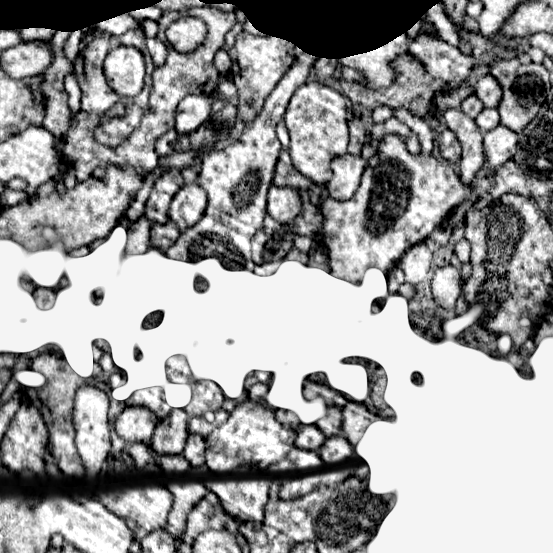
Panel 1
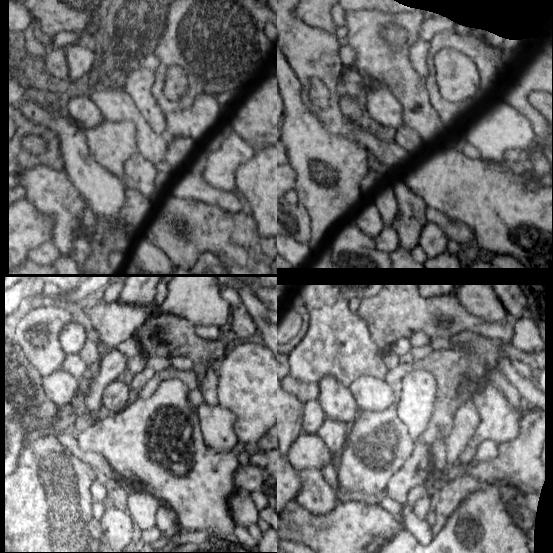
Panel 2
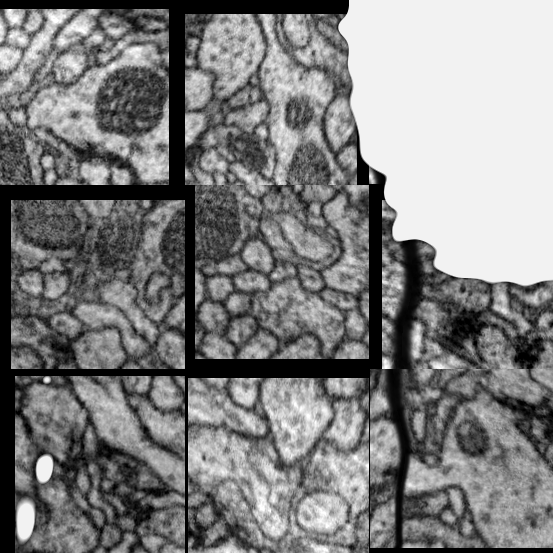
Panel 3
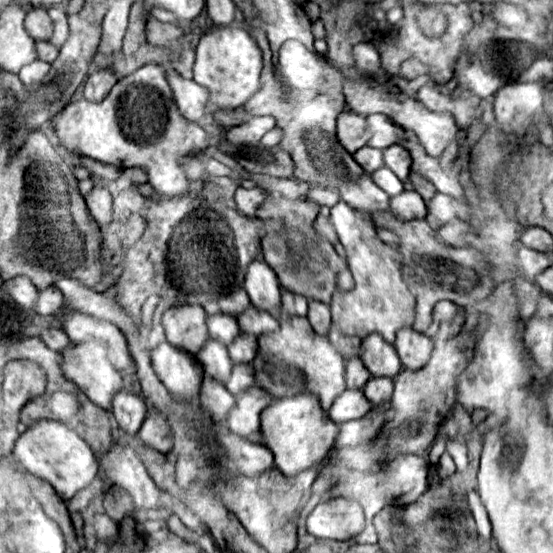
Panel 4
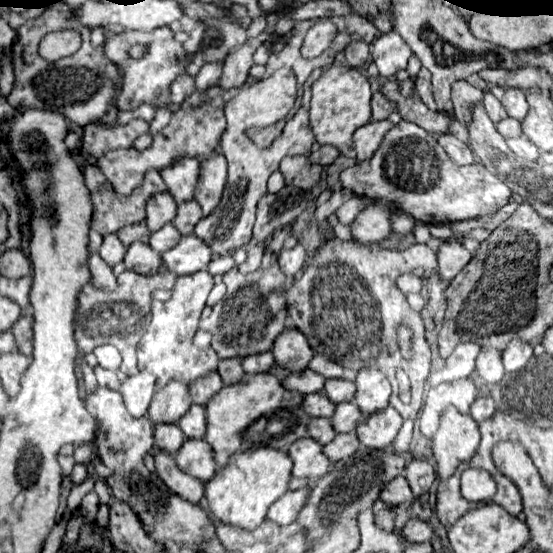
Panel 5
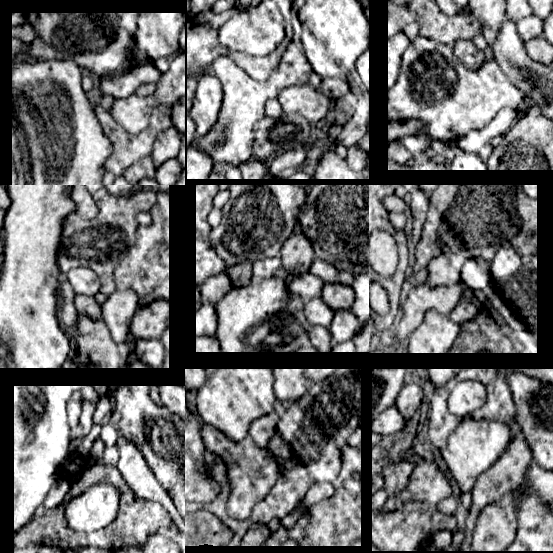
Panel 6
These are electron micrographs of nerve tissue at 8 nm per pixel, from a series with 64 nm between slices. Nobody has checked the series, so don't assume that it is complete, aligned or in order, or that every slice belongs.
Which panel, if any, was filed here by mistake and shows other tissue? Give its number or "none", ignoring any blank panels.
none

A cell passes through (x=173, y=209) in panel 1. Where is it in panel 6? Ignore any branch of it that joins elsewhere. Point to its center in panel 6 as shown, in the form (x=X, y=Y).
(x=206, y=101)

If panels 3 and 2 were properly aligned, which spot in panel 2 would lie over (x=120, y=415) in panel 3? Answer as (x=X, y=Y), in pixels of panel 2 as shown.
(x=120, y=213)

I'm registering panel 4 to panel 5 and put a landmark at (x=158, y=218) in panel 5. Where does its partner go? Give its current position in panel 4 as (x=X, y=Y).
(x=397, y=165)

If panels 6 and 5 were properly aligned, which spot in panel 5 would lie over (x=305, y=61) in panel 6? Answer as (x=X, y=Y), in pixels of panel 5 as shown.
(x=309, y=130)

